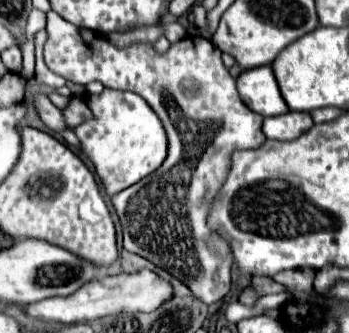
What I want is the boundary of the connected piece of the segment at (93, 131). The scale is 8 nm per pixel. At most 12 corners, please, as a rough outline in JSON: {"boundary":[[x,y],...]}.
{"boundary":[[88,95],[76,127],[108,195],[168,157],[164,125],[140,95]]}

